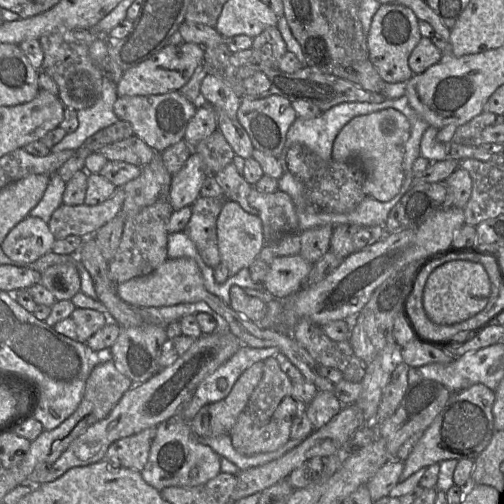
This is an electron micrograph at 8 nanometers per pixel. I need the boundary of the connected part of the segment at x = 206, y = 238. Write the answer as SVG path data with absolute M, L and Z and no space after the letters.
M199 196L191 205L191 217L183 232L194 242L206 265L215 268L221 263L217 244L217 219L226 198Z

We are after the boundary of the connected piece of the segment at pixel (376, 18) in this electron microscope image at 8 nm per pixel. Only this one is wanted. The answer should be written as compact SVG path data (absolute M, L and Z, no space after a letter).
M381 4L373 16L371 27L366 36L368 59L374 65L380 77L387 83L405 82L414 75L408 59L422 38L415 13L403 5Z

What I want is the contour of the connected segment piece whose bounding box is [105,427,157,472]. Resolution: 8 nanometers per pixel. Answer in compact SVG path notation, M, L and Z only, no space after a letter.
M150 427L116 440L109 446L105 459L115 467L126 467L141 472L148 461L156 432L157 427Z

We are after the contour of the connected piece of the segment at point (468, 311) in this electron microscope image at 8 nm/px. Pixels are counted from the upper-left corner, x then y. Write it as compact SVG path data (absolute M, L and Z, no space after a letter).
M463 260L450 261L430 274L423 292L423 307L433 322L454 324L482 311L488 303L490 293L491 282L484 264Z

